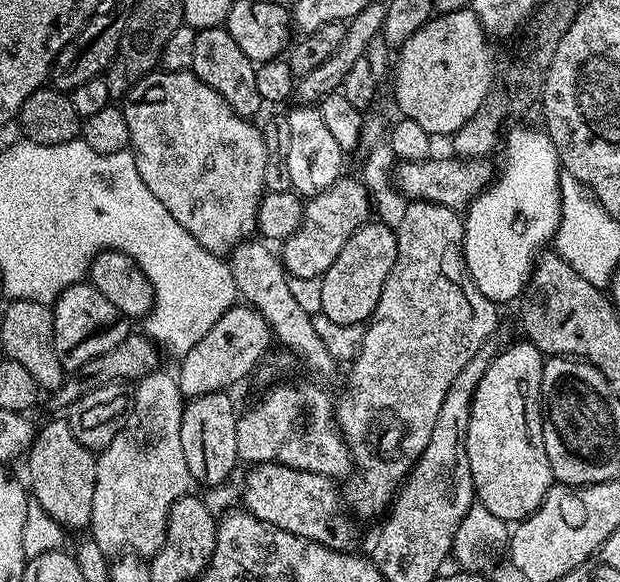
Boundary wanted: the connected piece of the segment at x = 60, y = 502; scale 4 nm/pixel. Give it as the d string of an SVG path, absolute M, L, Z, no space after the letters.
M69 420L50 421L39 428L34 434L34 441L30 445L28 454L30 460L29 492L60 523L67 531L73 529L89 530L92 519L92 491L96 491L95 454L88 447L84 447L72 435Z

